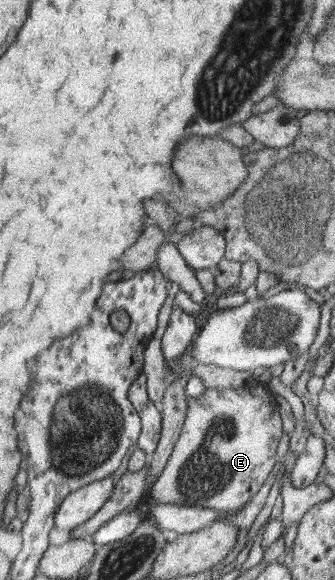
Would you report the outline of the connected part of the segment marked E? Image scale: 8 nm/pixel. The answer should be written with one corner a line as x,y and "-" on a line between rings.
250,378
244,385
239,388
210,388
206,389
204,394
197,398
187,398
187,416
184,420
181,435
176,440
172,453
164,466
162,475
158,476
158,479
152,485
150,495
157,503
177,503
178,505
194,505
202,507
204,509
212,508
216,511
226,512
231,515
242,509
251,497
254,497
260,488
264,485
266,478
277,469
277,456
276,448
278,442
282,437
284,430
282,430
282,418
280,418
280,412
278,411
278,405
276,405
276,397
274,397
267,387
266,383
262,383
257,379

